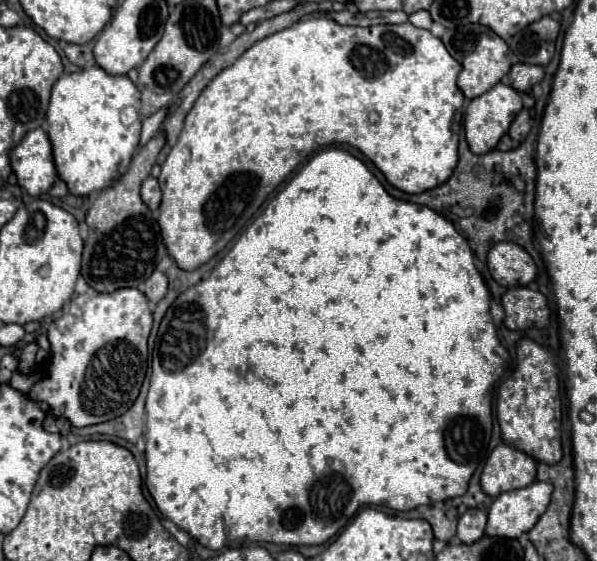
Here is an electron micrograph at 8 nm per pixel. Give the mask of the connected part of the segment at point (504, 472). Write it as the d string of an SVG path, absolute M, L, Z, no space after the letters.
M500 444L492 450L480 476L482 490L492 498L506 490L530 486L534 480L536 462L508 444Z

